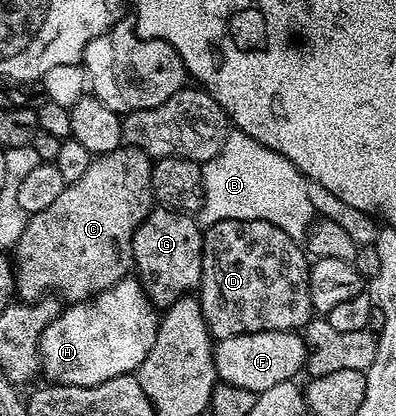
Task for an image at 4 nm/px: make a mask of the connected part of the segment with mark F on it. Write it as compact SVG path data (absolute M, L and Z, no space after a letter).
M270 330L264 333L240 334L236 337L224 338L215 344L214 368L217 378L223 382L248 389L254 394L260 394L274 385L297 378L297 374L305 368L309 348L305 338L294 331Z

